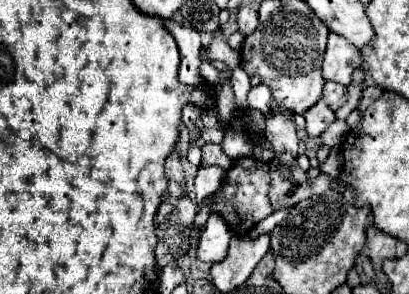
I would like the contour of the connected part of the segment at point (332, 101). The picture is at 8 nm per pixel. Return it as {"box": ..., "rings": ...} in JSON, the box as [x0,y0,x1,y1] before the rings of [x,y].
{"box":[323,81,347,111],"rings":[[[327,81],[325,89],[323,89],[323,101],[333,111],[337,111],[339,107],[343,107],[347,103],[347,87],[339,85],[339,83],[333,83],[333,81]]]}

